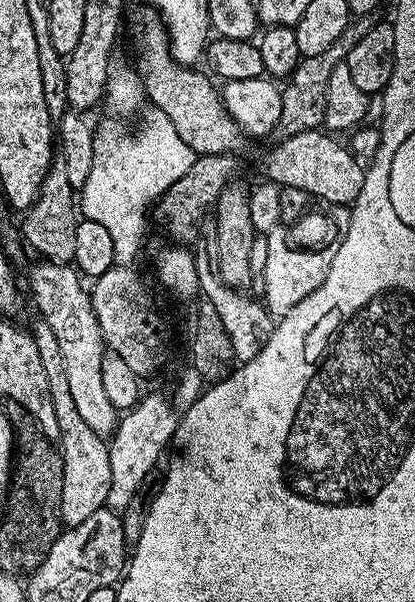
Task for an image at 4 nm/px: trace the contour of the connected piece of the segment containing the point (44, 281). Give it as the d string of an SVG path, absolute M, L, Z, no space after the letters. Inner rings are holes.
M42 261L30 269L30 289L34 292L34 305L39 309L41 320L52 327L52 335L56 335L56 343L60 343L60 355L64 355L64 371L68 371L68 388L72 391L72 399L76 402L76 411L96 435L106 439L114 433L120 420L119 410L114 410L115 398L104 392L104 375L100 375L100 363L104 363L107 353L105 341L102 339L100 323L96 319L94 304L90 302L91 290L86 289L83 278L70 265L58 265L54 261Z

